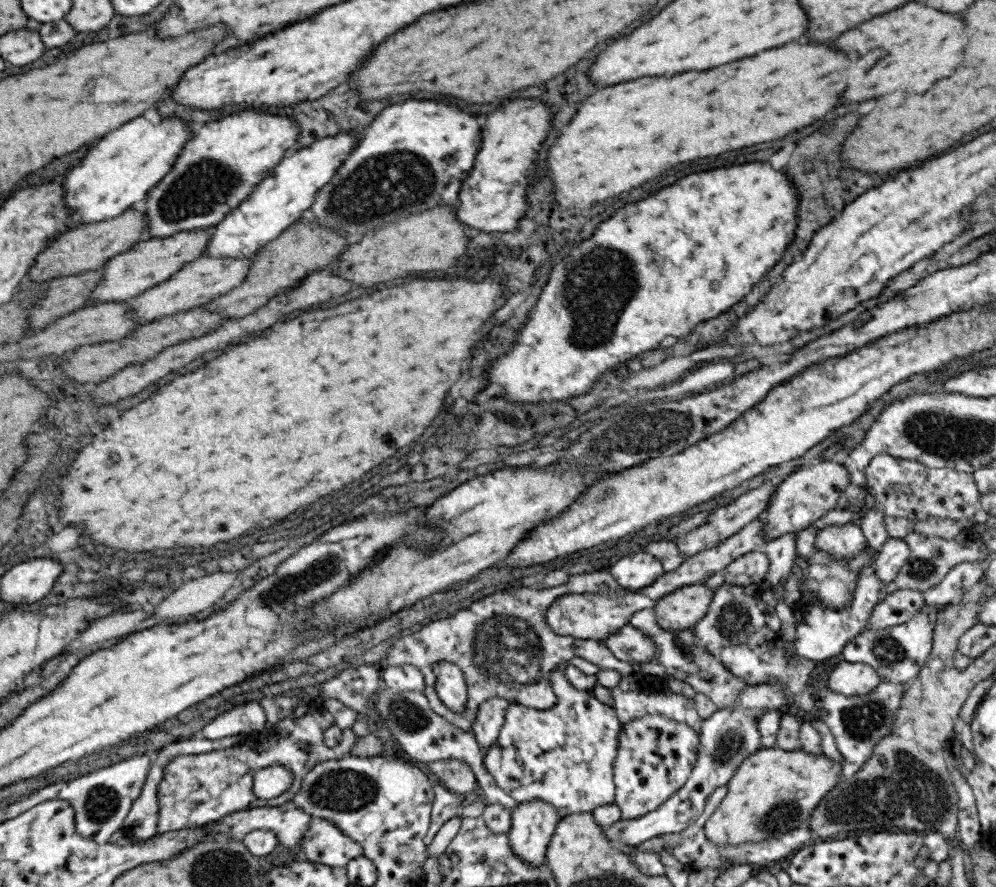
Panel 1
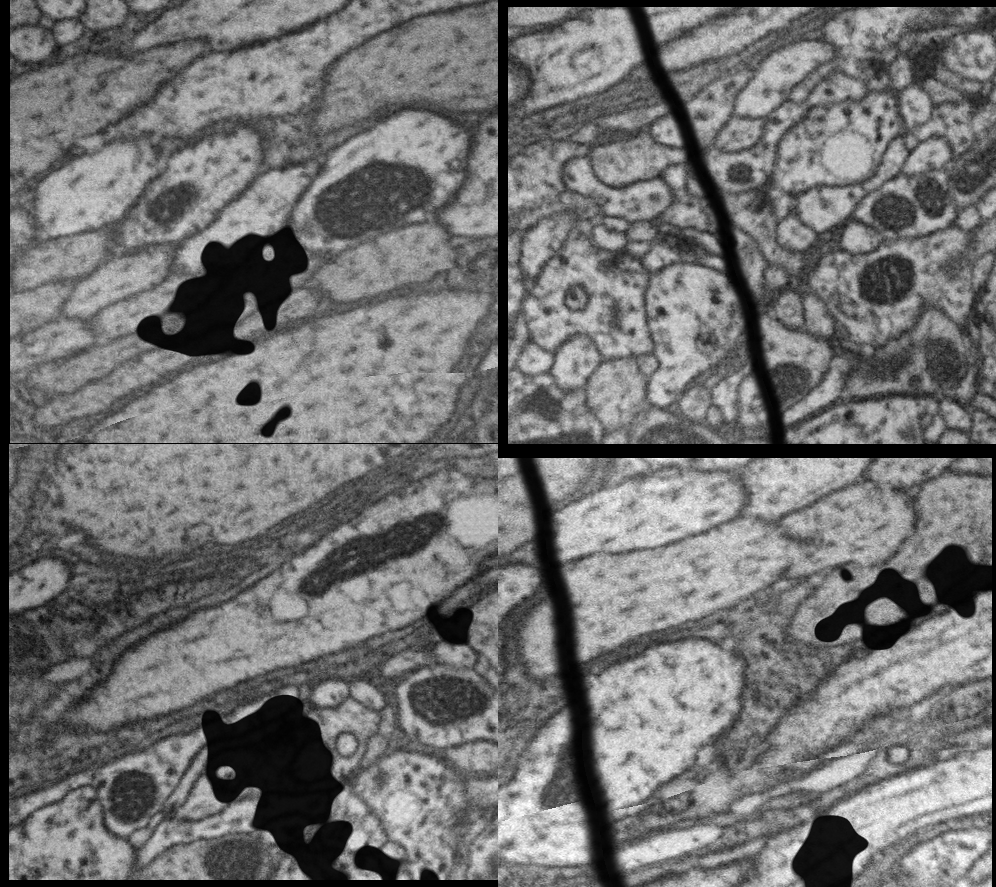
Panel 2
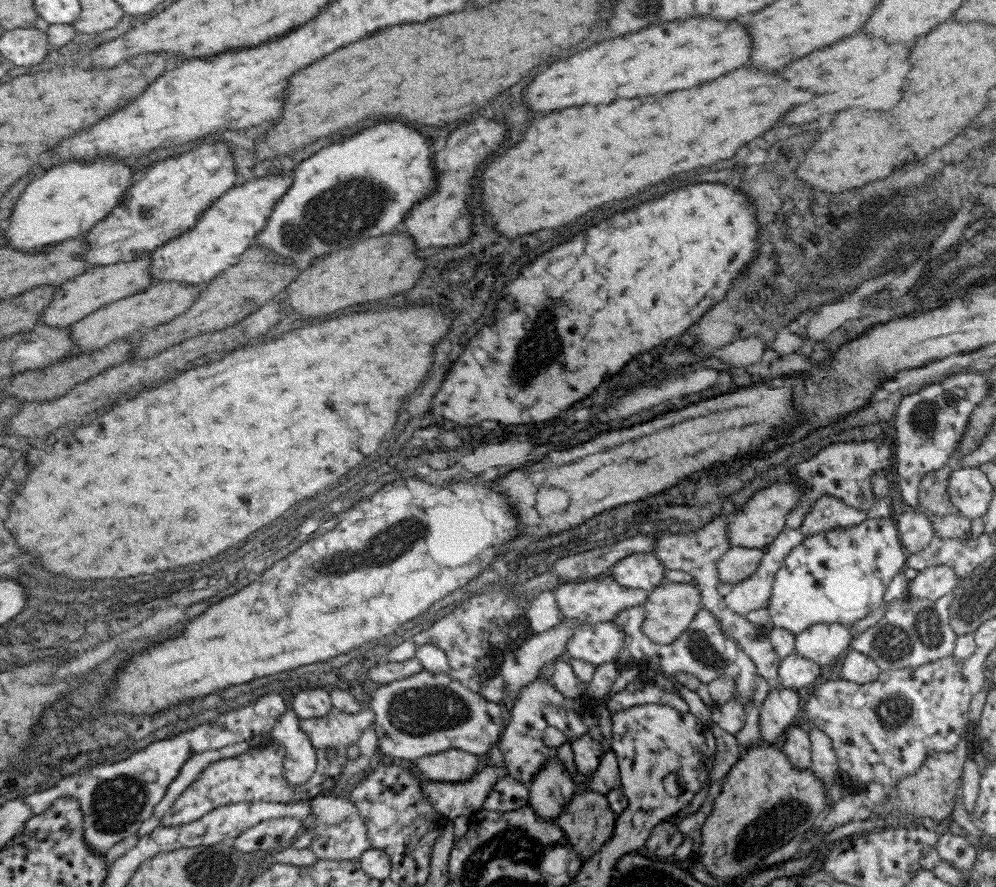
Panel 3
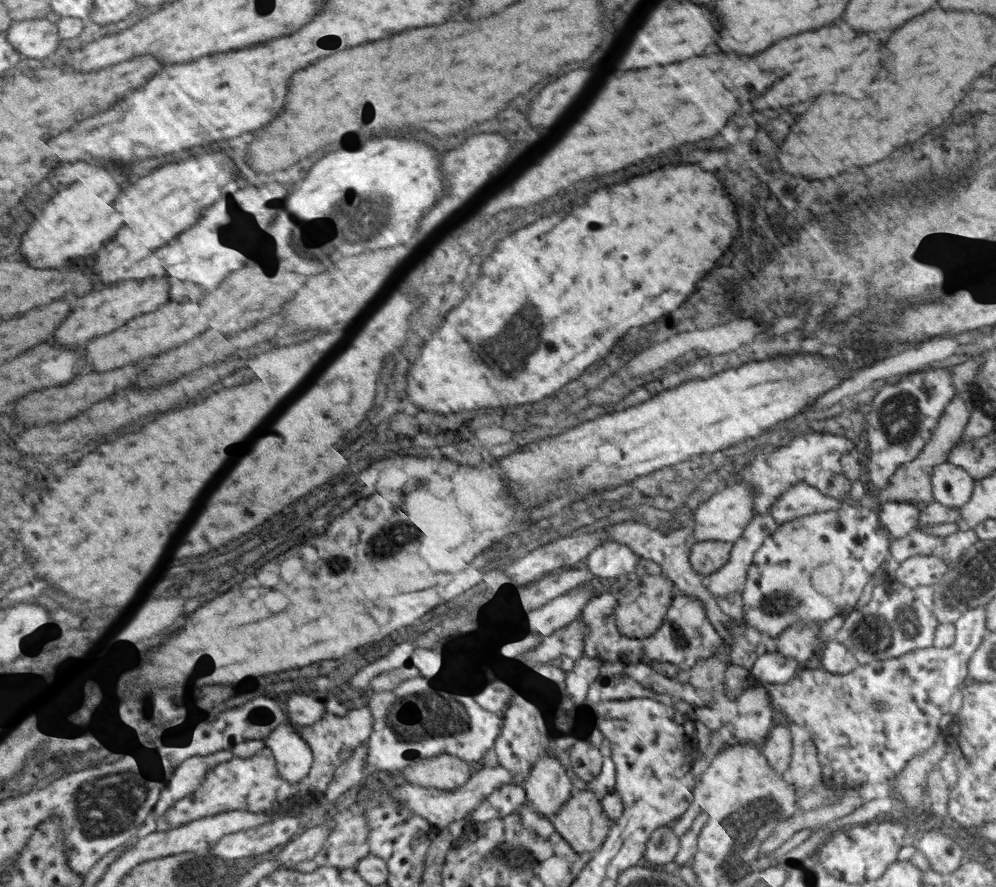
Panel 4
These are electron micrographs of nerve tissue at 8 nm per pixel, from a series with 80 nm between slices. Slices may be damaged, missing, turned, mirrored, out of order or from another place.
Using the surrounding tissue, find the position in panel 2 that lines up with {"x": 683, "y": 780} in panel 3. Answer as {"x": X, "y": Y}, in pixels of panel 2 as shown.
{"x": 718, "y": 338}

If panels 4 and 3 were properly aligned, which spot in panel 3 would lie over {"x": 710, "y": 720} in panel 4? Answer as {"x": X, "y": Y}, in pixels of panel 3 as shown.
{"x": 730, "y": 728}

